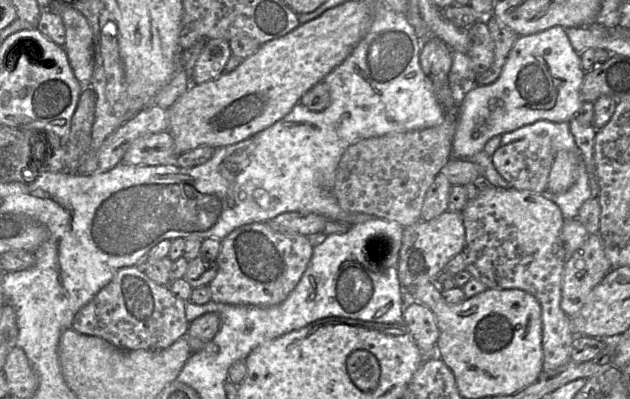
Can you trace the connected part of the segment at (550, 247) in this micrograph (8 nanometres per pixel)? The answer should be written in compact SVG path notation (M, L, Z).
M488 185L475 199L468 200L461 211L465 227L466 269L473 278L491 289L521 289L533 295L541 306L542 372L551 372L570 360L574 334L571 319L561 309L562 280L565 267L562 247L563 214L547 193Z

